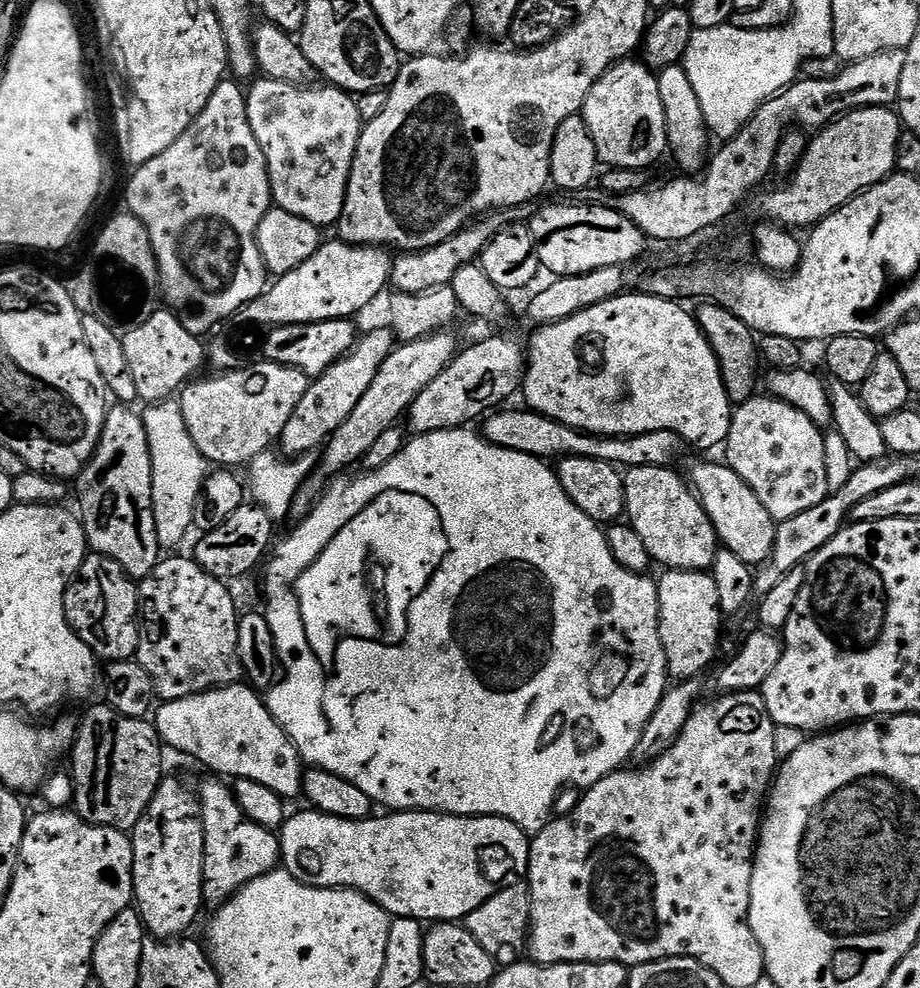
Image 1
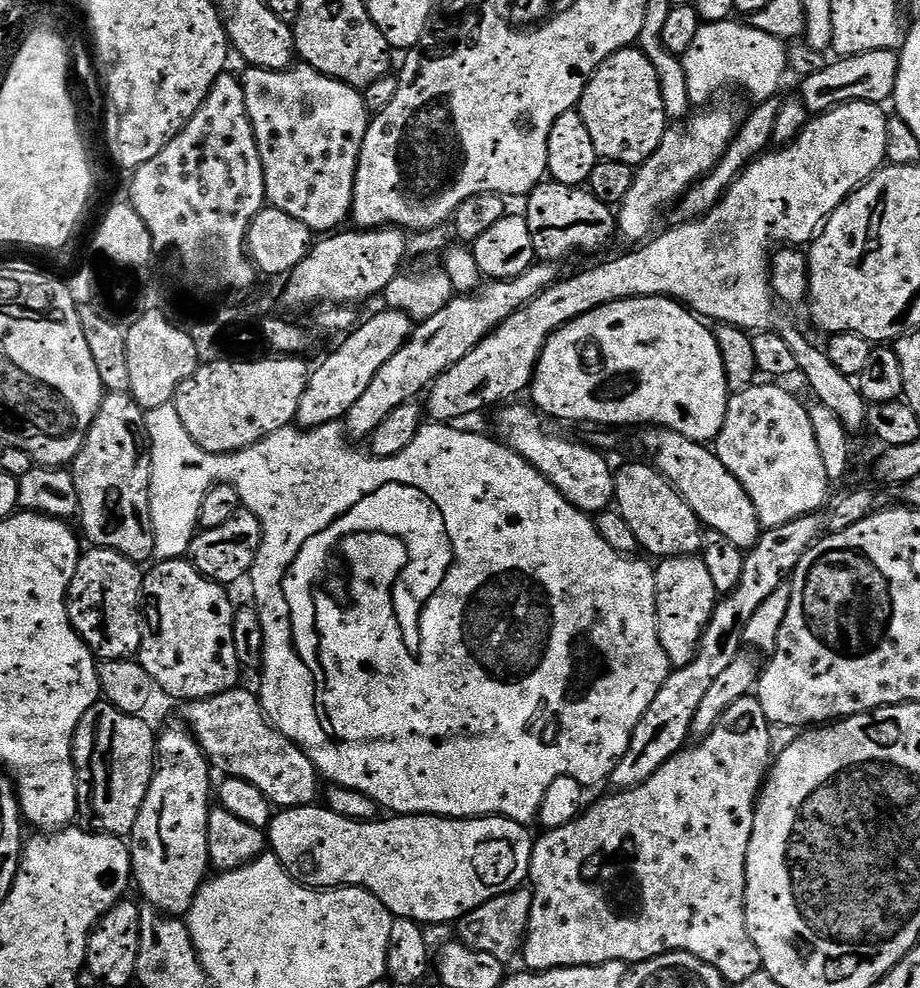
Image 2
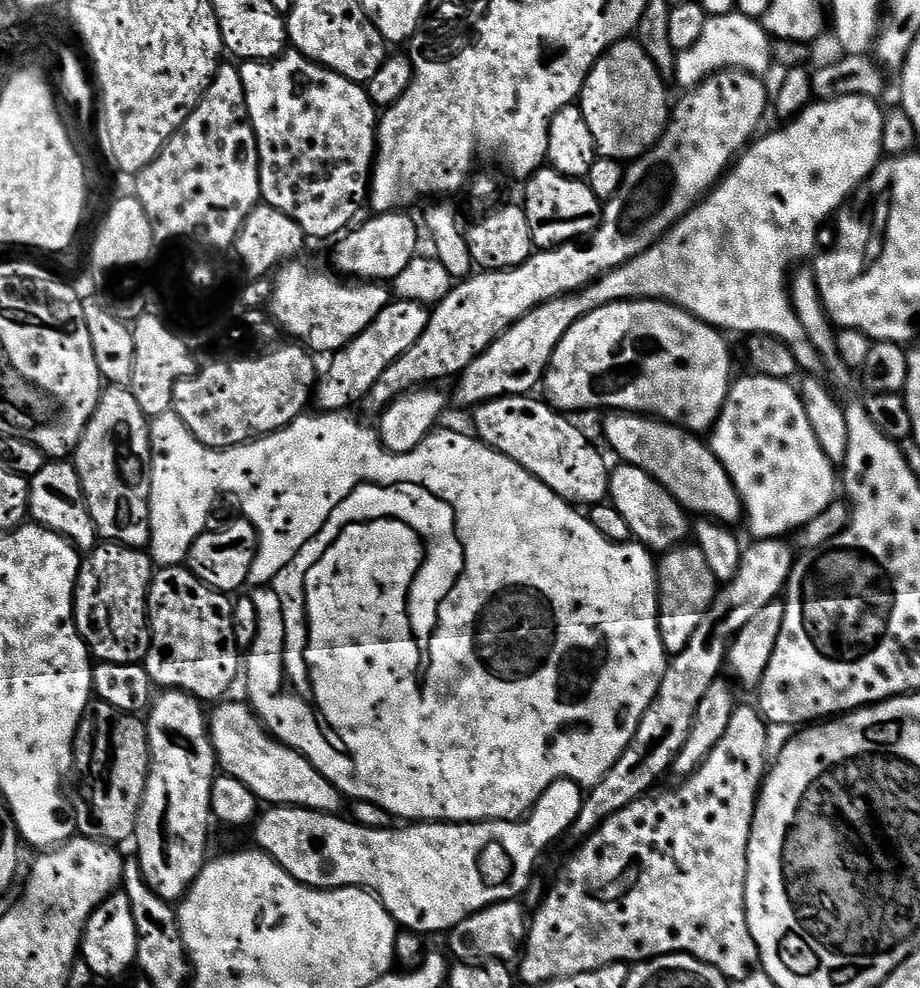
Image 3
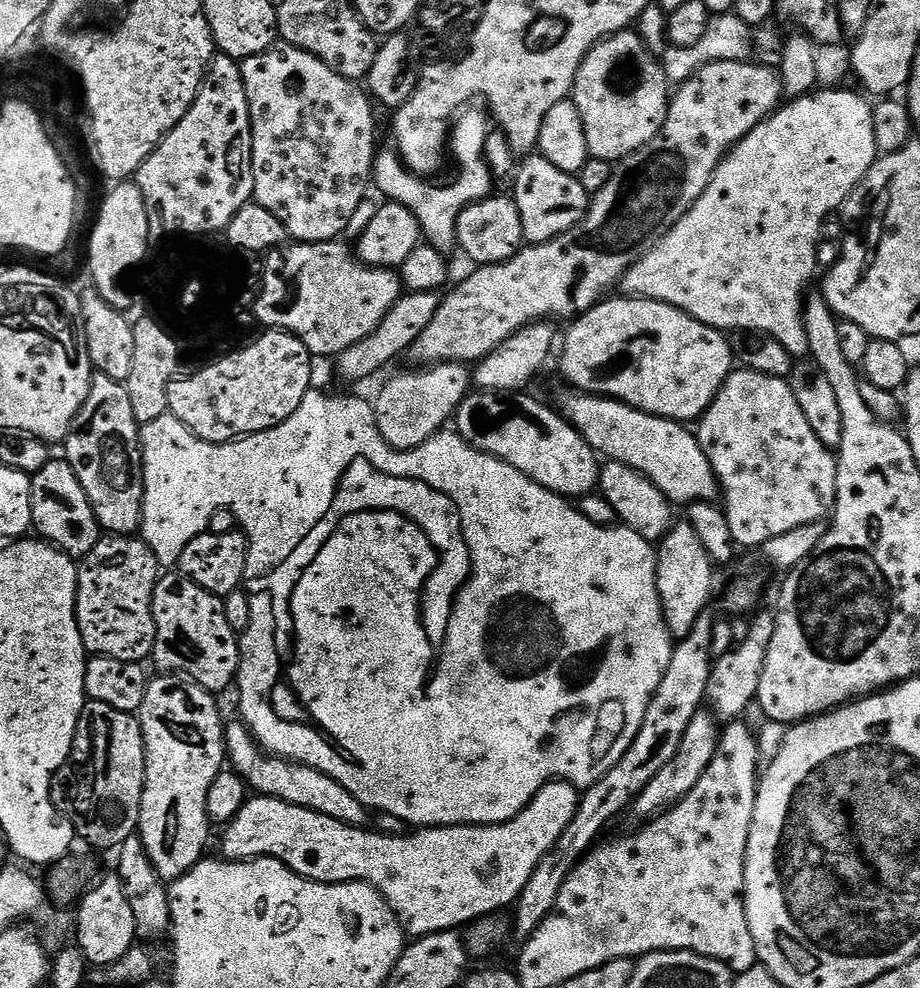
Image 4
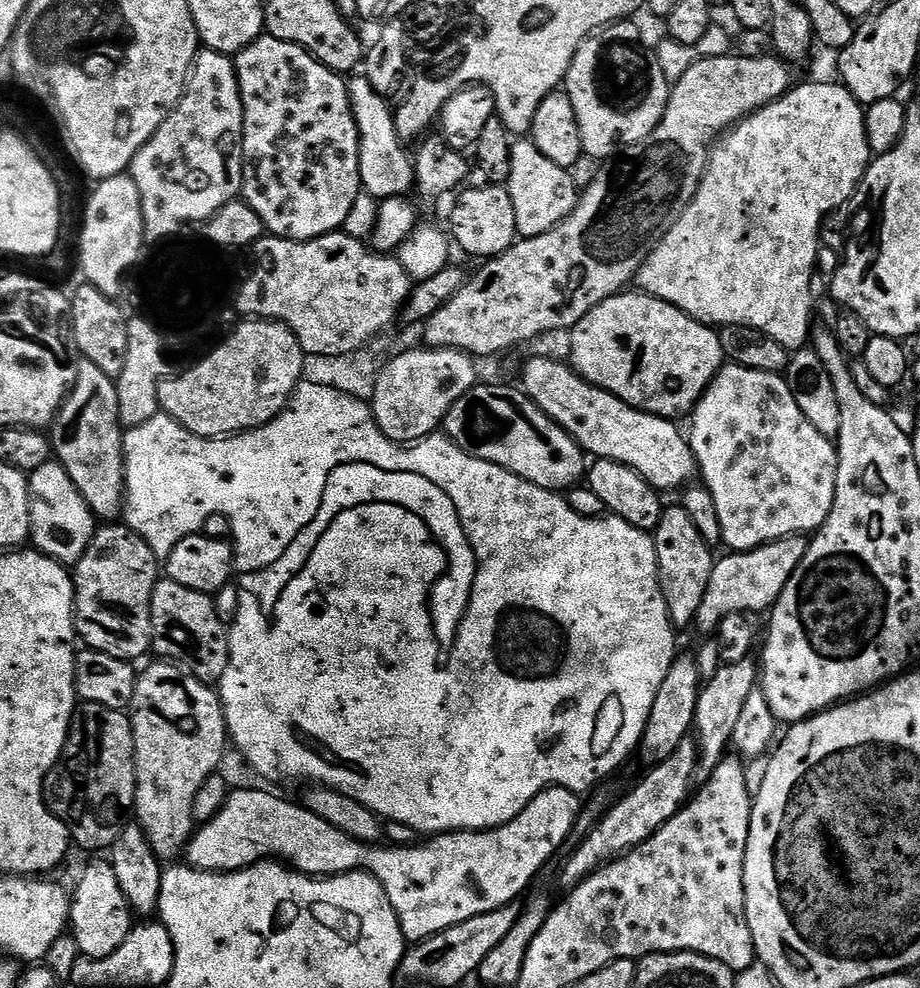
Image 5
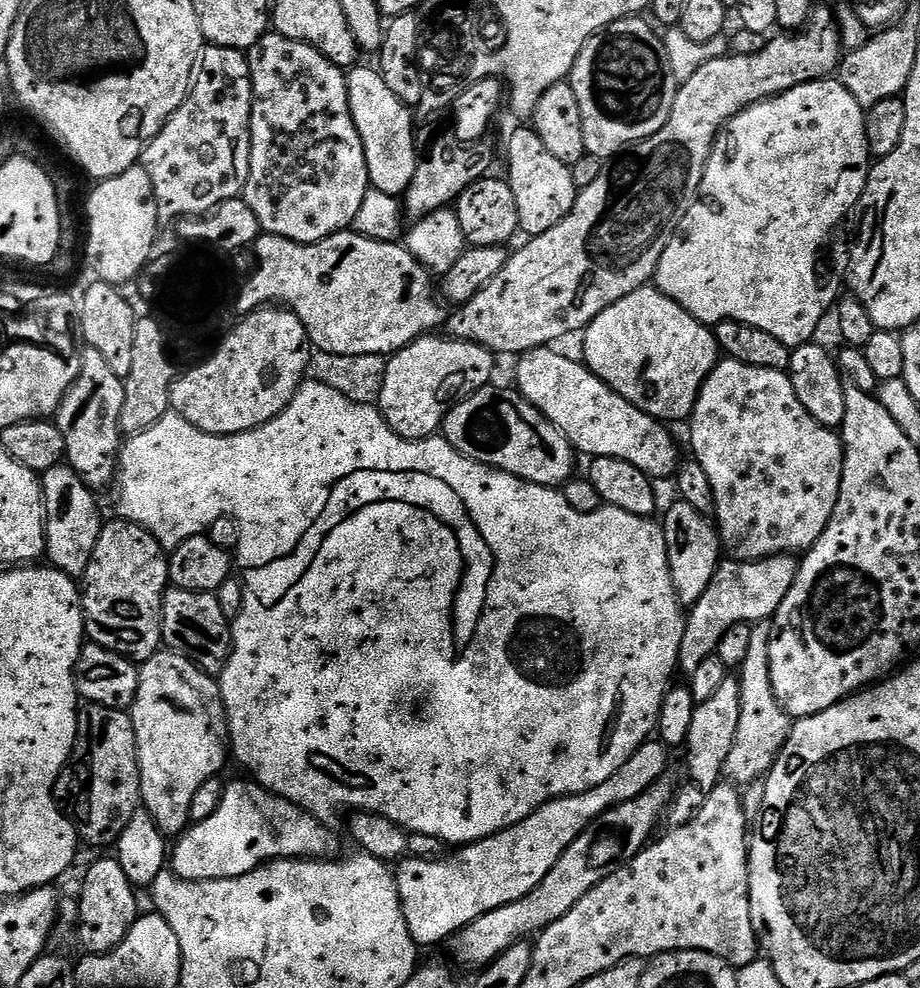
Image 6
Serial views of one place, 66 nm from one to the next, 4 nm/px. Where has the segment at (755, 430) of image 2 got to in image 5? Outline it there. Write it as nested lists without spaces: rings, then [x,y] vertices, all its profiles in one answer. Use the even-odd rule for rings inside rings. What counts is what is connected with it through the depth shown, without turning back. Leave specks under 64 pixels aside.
[[[725,363],[692,409],[691,420],[692,429],[686,432],[688,444],[696,459],[699,479],[714,498],[725,549],[749,552],[787,536],[815,533],[823,526],[834,506],[840,454],[837,445],[818,434],[806,414],[802,414],[802,406],[794,402],[783,375]]]

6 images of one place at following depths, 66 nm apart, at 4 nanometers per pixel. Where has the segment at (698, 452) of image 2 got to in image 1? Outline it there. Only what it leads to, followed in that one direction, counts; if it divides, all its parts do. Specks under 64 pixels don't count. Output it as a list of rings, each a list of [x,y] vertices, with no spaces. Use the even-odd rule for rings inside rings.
[[[704,460],[694,465],[690,484],[714,526],[719,543],[750,566],[765,564],[774,546],[777,521],[772,519],[770,510],[758,502],[758,494],[754,494],[754,490],[750,490],[750,486],[724,462],[711,464]]]

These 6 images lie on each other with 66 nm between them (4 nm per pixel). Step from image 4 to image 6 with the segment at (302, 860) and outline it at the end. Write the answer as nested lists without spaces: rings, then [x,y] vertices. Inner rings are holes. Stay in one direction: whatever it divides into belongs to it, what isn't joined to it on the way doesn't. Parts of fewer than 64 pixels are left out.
[[[645,742],[636,748],[627,762],[606,778],[606,782],[573,796],[548,800],[533,808],[522,822],[495,832],[493,836],[457,847],[453,856],[401,859],[400,869],[395,869],[394,877],[400,910],[412,941],[417,946],[440,944],[444,939],[455,937],[461,928],[474,922],[474,918],[498,910],[498,906],[518,902],[530,894],[530,890],[550,874],[566,846],[570,846],[570,842],[574,842],[593,820],[622,802],[638,798],[638,794],[665,775],[669,749],[663,743],[652,743]],[[251,779],[236,780],[224,788],[220,801],[205,820],[197,820],[175,841],[176,849],[170,852],[170,868],[181,880],[229,880],[252,872],[260,865],[273,860],[311,858],[322,860],[337,855],[336,836],[311,812],[291,804],[280,796],[261,788]]]

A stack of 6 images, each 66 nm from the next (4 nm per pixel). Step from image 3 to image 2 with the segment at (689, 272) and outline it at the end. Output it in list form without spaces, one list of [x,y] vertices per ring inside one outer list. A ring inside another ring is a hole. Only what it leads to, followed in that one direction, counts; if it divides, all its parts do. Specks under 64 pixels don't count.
[[[851,101],[820,115],[813,115],[794,143],[776,150],[780,152],[768,150],[752,161],[744,173],[729,186],[718,206],[714,206],[714,210],[710,210],[699,220],[680,222],[677,223],[677,228],[672,228],[669,232],[661,231],[655,238],[637,247],[640,248],[637,252],[628,252],[617,260],[608,260],[605,264],[598,265],[597,268],[586,268],[566,280],[557,279],[555,284],[534,297],[529,304],[510,314],[510,318],[503,320],[493,332],[488,333],[486,339],[478,342],[478,346],[474,346],[474,350],[470,350],[470,354],[466,354],[462,362],[450,366],[450,370],[446,370],[432,383],[426,396],[427,415],[429,412],[432,415],[429,417],[436,422],[460,422],[456,420],[472,416],[483,408],[495,409],[505,402],[515,401],[519,392],[527,393],[531,389],[536,363],[540,361],[546,342],[559,328],[565,328],[571,320],[582,314],[590,314],[590,310],[598,310],[598,306],[631,300],[637,296],[667,296],[701,318],[716,320],[717,325],[732,325],[752,334],[779,332],[786,346],[790,346],[793,351],[800,367],[799,375],[804,376],[805,382],[812,387],[815,399],[835,414],[849,434],[865,431],[870,405],[860,393],[857,381],[853,377],[844,376],[842,370],[838,370],[834,362],[830,362],[827,351],[823,347],[815,348],[794,325],[780,326],[780,316],[776,313],[778,304],[772,294],[770,265],[772,254],[778,246],[811,245],[832,211],[851,192],[855,192],[885,167],[888,158],[886,144],[889,117],[884,116],[883,110],[881,105],[870,101]]]

